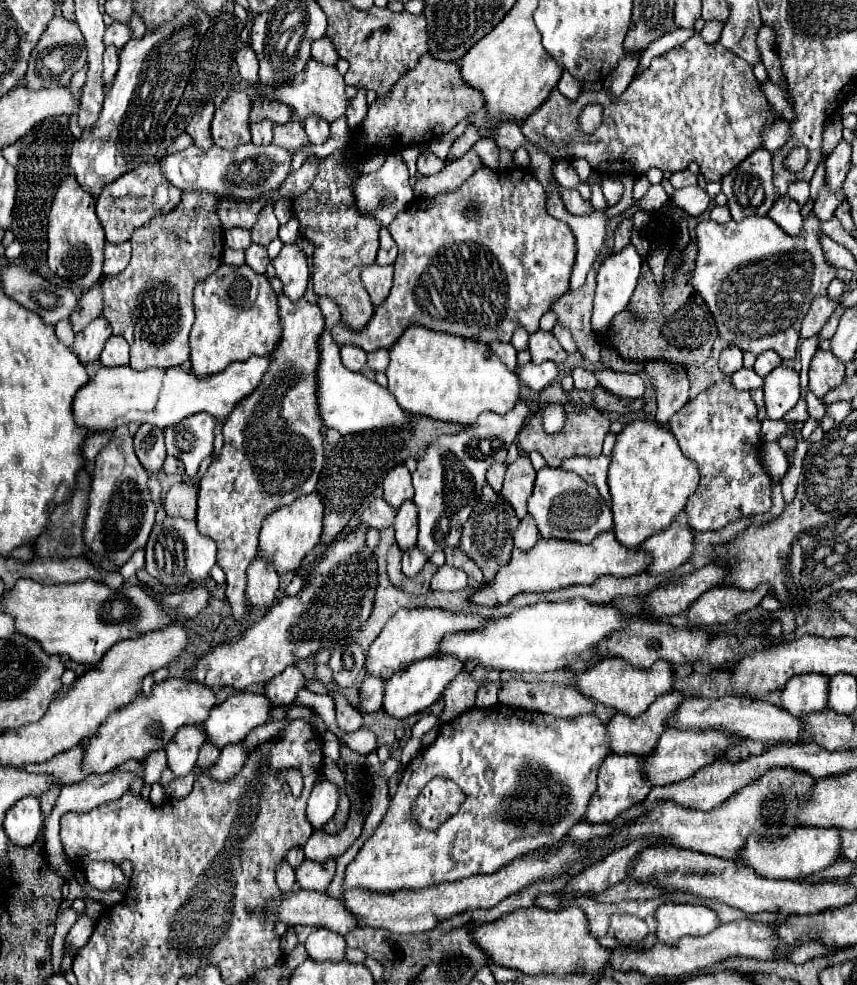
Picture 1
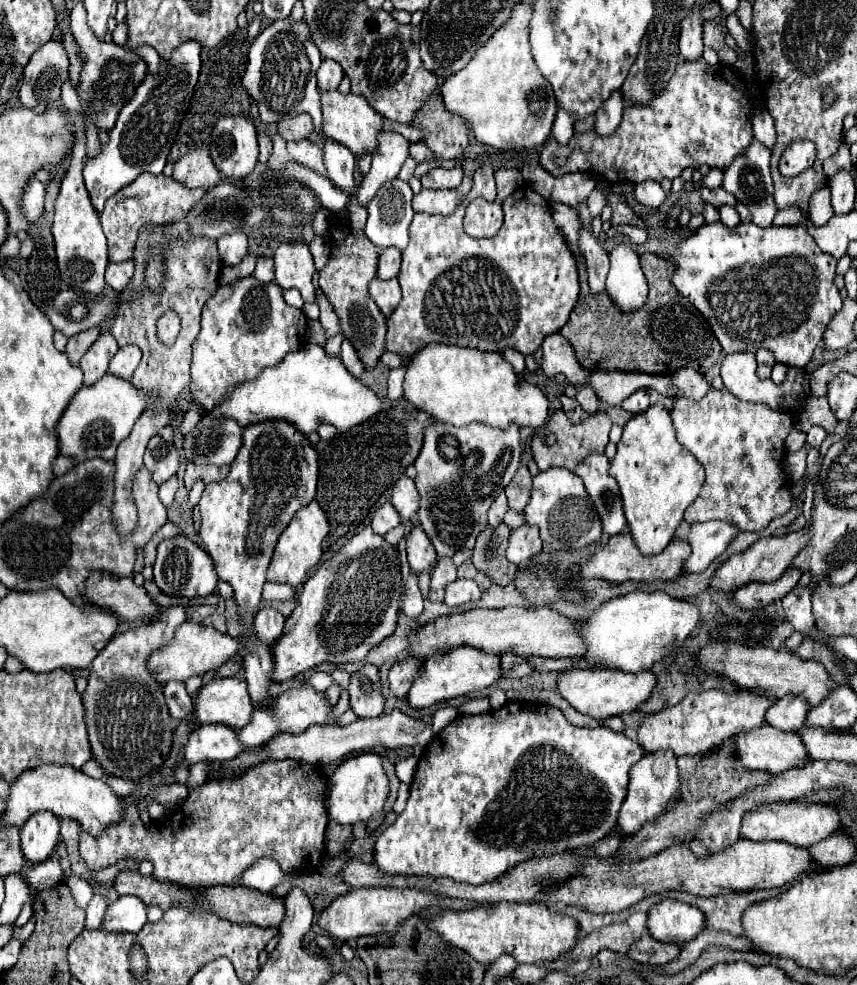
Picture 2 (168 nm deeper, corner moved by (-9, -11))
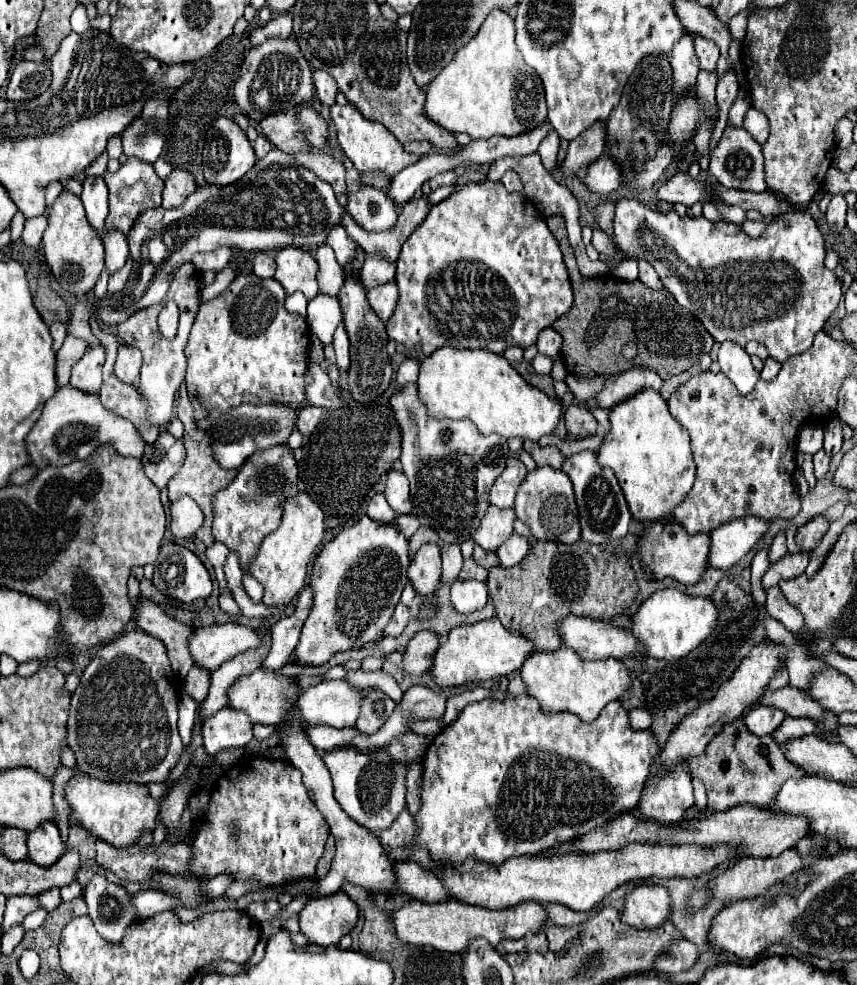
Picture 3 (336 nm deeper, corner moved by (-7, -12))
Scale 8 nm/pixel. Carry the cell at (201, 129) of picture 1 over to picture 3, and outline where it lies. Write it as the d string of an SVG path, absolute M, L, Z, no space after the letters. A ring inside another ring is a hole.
M176 168L168 178L164 178L164 192L162 192L162 208L176 208L180 206L188 194L196 188L194 176L184 170Z

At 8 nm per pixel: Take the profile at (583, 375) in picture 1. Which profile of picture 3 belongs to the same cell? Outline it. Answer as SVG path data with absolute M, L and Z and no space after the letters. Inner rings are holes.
M570 404L564 410L564 420L566 420L568 432L574 434L574 436L592 436L592 434L596 434L598 422L592 416L590 408L584 408L584 406L578 406L578 404Z

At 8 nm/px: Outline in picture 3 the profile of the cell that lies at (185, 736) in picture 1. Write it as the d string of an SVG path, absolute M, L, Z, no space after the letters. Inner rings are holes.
M222 708L202 724L202 740L208 756L228 748L244 748L252 740L252 722L244 712Z

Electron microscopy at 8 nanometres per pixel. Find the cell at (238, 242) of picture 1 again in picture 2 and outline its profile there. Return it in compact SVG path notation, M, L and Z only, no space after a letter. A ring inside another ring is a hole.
M232 231L218 239L218 255L224 265L238 265L248 253L248 237L242 231Z

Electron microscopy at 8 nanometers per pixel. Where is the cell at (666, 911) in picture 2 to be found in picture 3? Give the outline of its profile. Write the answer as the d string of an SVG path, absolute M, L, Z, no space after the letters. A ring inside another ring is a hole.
M642 884L624 900L622 920L634 928L660 928L672 912L672 900L664 886Z

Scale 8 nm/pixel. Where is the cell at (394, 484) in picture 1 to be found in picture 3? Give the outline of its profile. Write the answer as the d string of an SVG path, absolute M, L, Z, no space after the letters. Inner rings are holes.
M388 472L388 480L386 480L386 490L384 496L388 500L388 504L392 506L392 510L396 514L410 514L412 512L412 504L410 504L410 492L408 492L408 480L402 472Z

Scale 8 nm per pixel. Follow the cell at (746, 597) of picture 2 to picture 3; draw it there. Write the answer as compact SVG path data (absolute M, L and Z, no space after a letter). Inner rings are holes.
M802 552L802 554L786 554L782 560L774 562L768 568L768 572L762 576L762 588L768 590L772 586L778 586L780 580L788 580L788 578L804 574L808 562L810 562L810 556L806 552Z

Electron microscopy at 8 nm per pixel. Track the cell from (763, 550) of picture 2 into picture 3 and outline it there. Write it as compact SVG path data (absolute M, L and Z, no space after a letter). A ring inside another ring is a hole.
M816 516L798 528L796 544L802 546L804 552L808 552L810 548L814 548L818 544L818 540L824 536L826 530L828 530L828 520L824 516Z

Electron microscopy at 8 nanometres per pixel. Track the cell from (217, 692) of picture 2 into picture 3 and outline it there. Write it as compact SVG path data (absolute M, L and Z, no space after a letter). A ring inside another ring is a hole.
M260 668L248 676L242 676L238 678L230 688L228 688L228 708L234 708L234 710L242 710L248 714L248 718L252 720L252 724L280 724L286 716L286 708L288 708L288 702L296 702L298 698L298 692L300 688L296 686L296 680L294 678L286 678L286 676L280 676L272 670L266 670L266 668Z

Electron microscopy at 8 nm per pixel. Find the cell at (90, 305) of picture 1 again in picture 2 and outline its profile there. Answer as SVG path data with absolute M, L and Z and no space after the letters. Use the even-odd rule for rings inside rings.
M92 329L92 331L86 331L86 333L80 333L80 335L74 335L68 339L68 345L66 345L66 355L70 359L72 365L78 365L78 361L82 359L82 355L88 351L88 347L96 341L96 337L100 335L100 329Z

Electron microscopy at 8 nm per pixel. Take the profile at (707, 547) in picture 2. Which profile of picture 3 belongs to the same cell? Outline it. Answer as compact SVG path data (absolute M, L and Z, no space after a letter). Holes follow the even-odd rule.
M748 516L742 520L730 520L722 528L710 532L710 568L730 568L734 566L768 530L768 522Z

